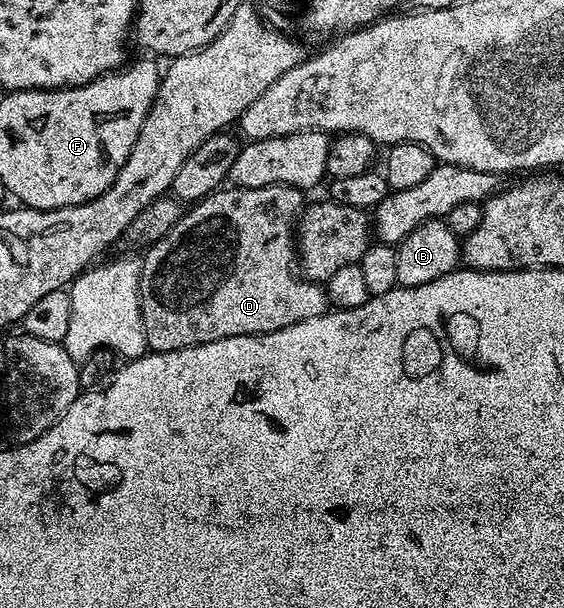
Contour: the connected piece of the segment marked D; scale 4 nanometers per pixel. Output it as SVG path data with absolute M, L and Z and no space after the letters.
M286 183L265 185L264 187L228 186L226 189L214 191L212 195L207 195L204 199L199 200L188 210L191 211L188 215L187 212L180 214L177 222L171 226L171 231L162 235L159 240L146 248L147 256L142 256L143 268L139 274L139 304L141 305L141 317L143 318L147 345L152 352L180 351L197 345L205 345L209 341L221 341L225 337L273 333L277 329L297 325L297 321L305 321L309 317L323 315L329 310L326 290L320 284L304 279L297 270L297 243L293 238L293 228L305 207L303 195L304 192L300 188L292 187Z

